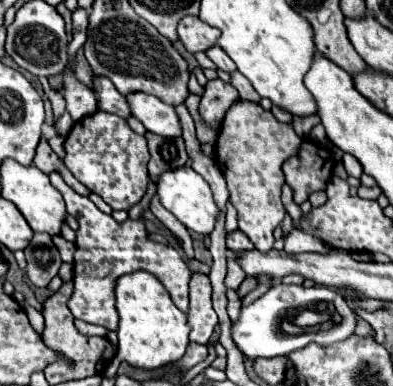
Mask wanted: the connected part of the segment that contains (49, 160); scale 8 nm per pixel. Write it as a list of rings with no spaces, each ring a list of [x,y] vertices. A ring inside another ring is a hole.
[[[41,140],[39,146],[37,146],[37,156],[35,156],[35,162],[33,162],[41,172],[49,174],[49,172],[59,172],[61,178],[69,184],[73,174],[67,170],[67,166],[63,164],[63,160],[51,150],[51,146],[47,144],[47,140]]]

